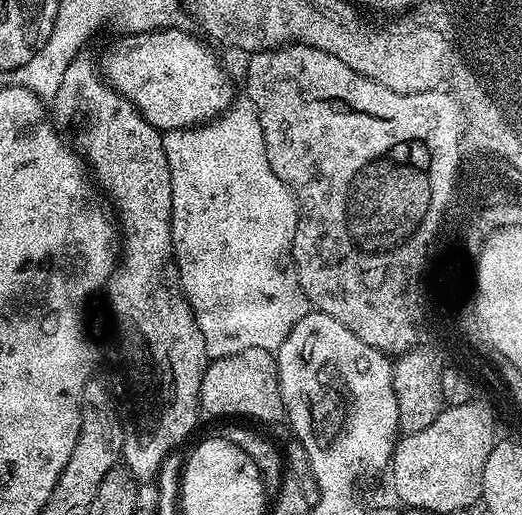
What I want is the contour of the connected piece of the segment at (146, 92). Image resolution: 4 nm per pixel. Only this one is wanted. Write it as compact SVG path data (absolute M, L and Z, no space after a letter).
M163 28L160 30L145 30L142 34L135 34L133 32L127 33L125 36L122 36L126 38L120 39L119 42L111 48L110 55L106 58L106 66L104 62L104 77L106 81L110 83L111 88L113 88L120 96L127 98L127 100L129 100L134 107L142 113L144 120L148 120L148 124L152 124L157 130L163 132L167 130L188 130L191 128L197 128L203 124L209 124L213 122L219 114L225 114L236 98L236 95L234 95L234 86L230 83L230 78L226 75L226 70L222 67L221 60L209 50L211 47L207 45L201 37L198 37L199 39L193 38L192 35L185 34L184 31L178 29L179 28Z

